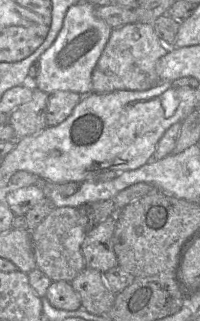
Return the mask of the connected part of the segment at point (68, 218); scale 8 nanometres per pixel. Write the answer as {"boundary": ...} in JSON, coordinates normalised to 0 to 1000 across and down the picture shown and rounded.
{"boundary":[[[280,645],[155,720],[180,835],[260,879],[370,872],[430,835],[405,779],[430,723],[395,648]]]}

